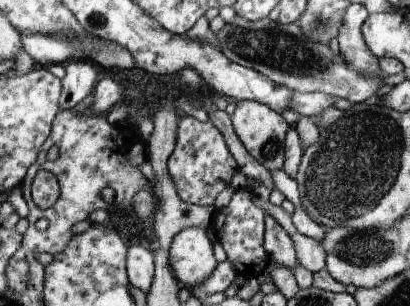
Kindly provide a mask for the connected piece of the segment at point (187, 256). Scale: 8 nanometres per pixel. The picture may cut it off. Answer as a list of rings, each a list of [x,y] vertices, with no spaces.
[[[198,227],[185,228],[173,238],[169,257],[176,280],[190,290],[203,283],[218,264],[206,230]]]

